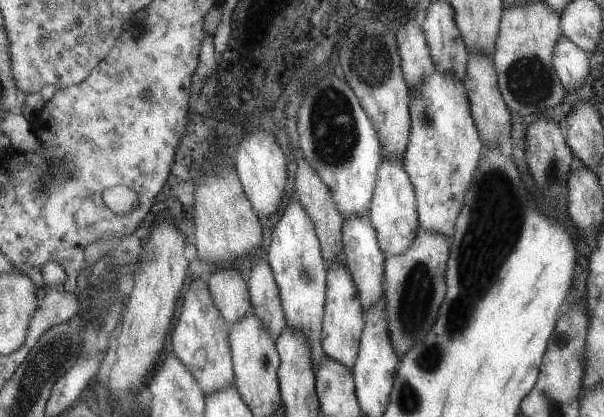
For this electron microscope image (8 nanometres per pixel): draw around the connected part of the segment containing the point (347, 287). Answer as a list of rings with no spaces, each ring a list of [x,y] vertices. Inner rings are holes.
[[[344,257],[336,260],[326,271],[326,304],[324,305],[324,320],[322,320],[322,336],[320,336],[324,353],[332,360],[344,364],[346,368],[354,368],[356,356],[358,356],[358,343],[362,330],[364,330],[365,311],[362,302],[358,298],[359,290],[348,272],[344,263]]]

